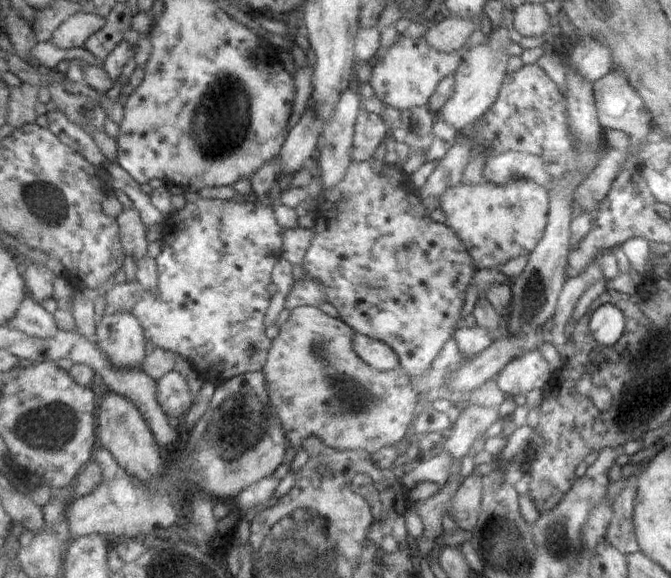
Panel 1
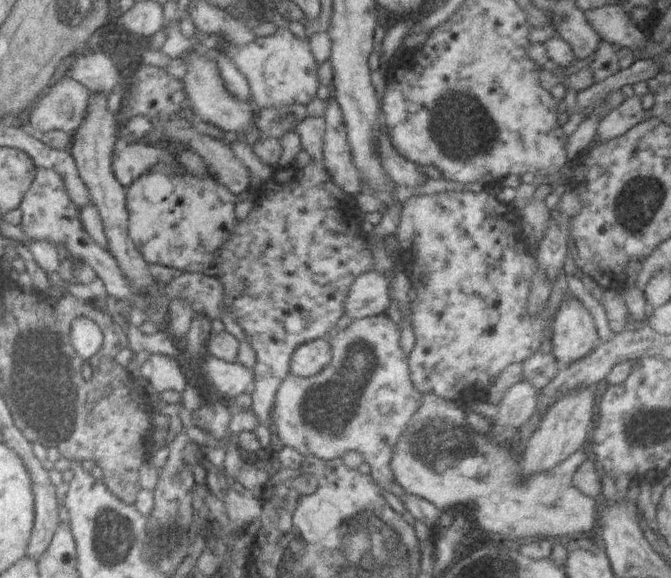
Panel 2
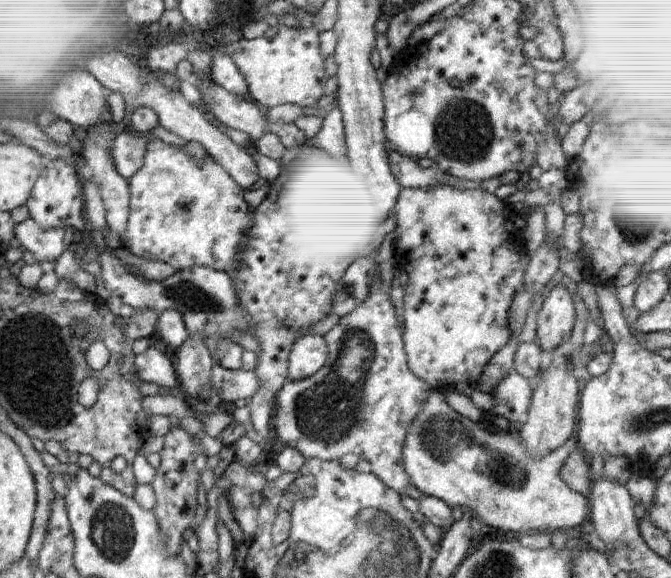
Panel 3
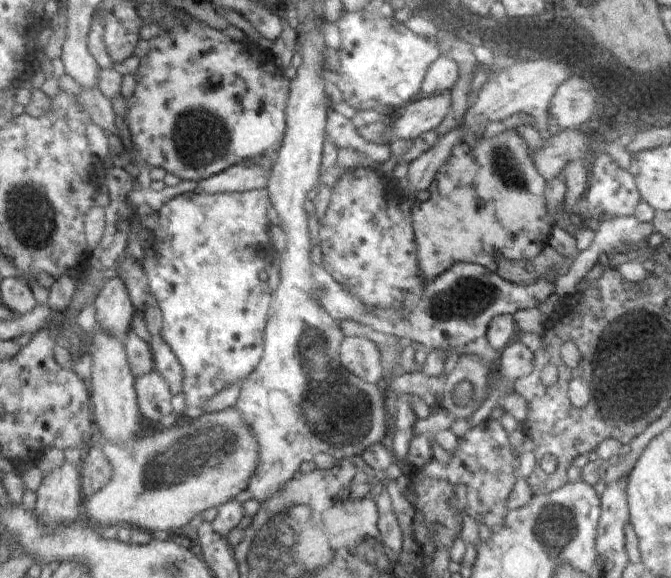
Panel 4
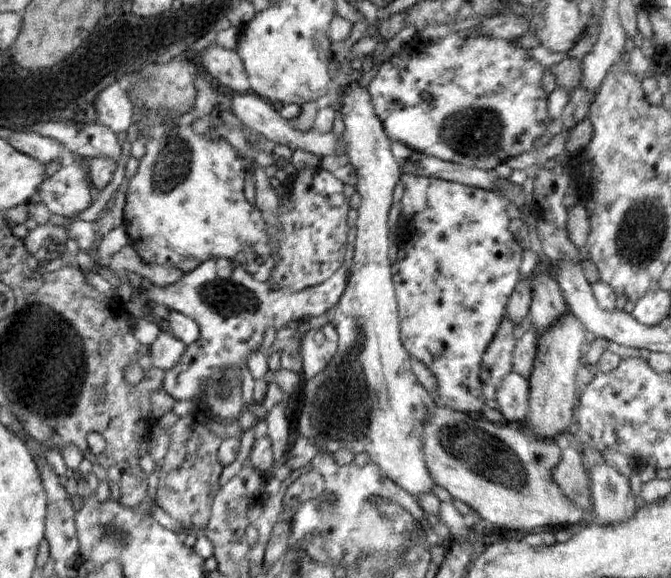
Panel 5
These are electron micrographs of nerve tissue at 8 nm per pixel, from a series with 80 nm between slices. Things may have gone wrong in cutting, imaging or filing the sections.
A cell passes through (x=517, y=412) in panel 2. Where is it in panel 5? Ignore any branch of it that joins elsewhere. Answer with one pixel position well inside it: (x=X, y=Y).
(x=512, y=400)

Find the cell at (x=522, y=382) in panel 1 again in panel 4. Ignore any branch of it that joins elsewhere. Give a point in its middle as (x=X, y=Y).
(x=516, y=361)

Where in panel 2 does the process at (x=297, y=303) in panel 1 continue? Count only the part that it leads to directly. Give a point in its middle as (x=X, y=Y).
(x=369, y=296)

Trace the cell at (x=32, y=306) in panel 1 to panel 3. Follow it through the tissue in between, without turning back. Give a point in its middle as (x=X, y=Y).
(x=668, y=316)

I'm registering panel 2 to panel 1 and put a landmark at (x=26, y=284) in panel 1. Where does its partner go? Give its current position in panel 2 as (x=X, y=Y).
(x=668, y=283)

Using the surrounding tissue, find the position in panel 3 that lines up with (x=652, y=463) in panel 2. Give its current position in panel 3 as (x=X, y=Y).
(x=639, y=459)

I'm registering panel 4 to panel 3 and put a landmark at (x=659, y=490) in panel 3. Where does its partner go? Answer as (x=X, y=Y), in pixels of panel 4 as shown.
(x=11, y=490)

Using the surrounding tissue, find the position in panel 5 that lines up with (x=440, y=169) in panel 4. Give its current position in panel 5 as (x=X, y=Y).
(x=233, y=170)

